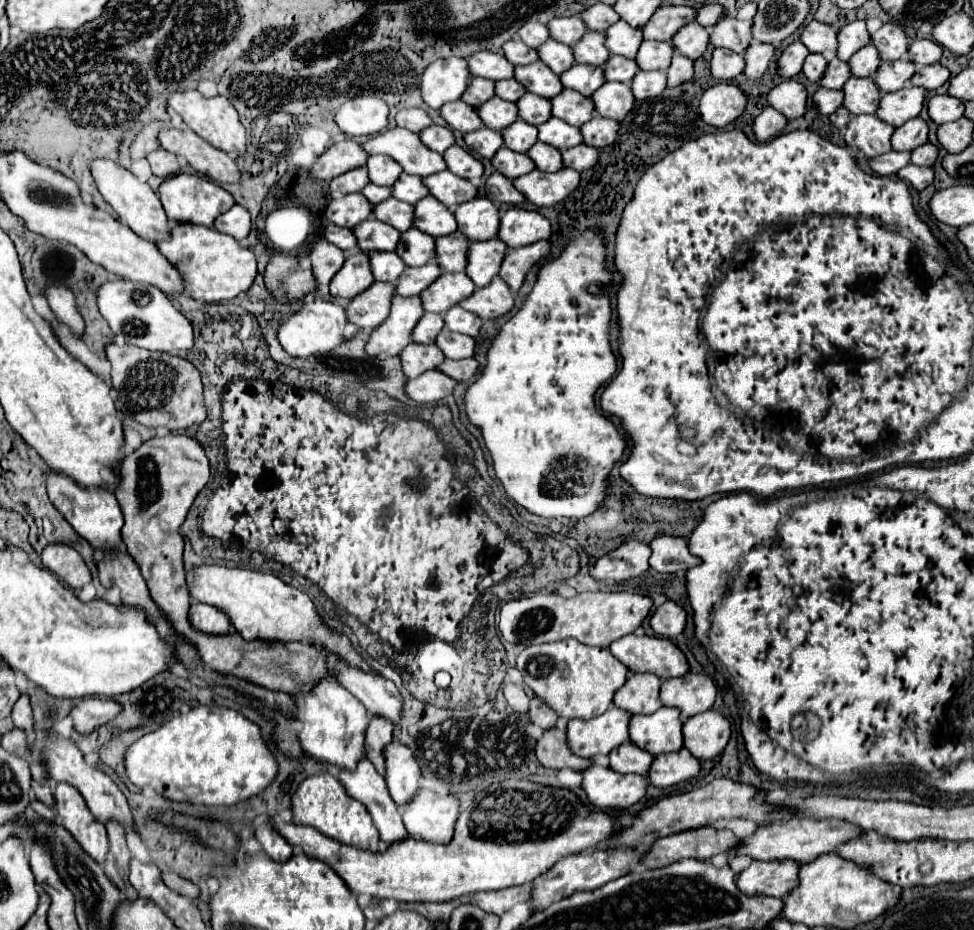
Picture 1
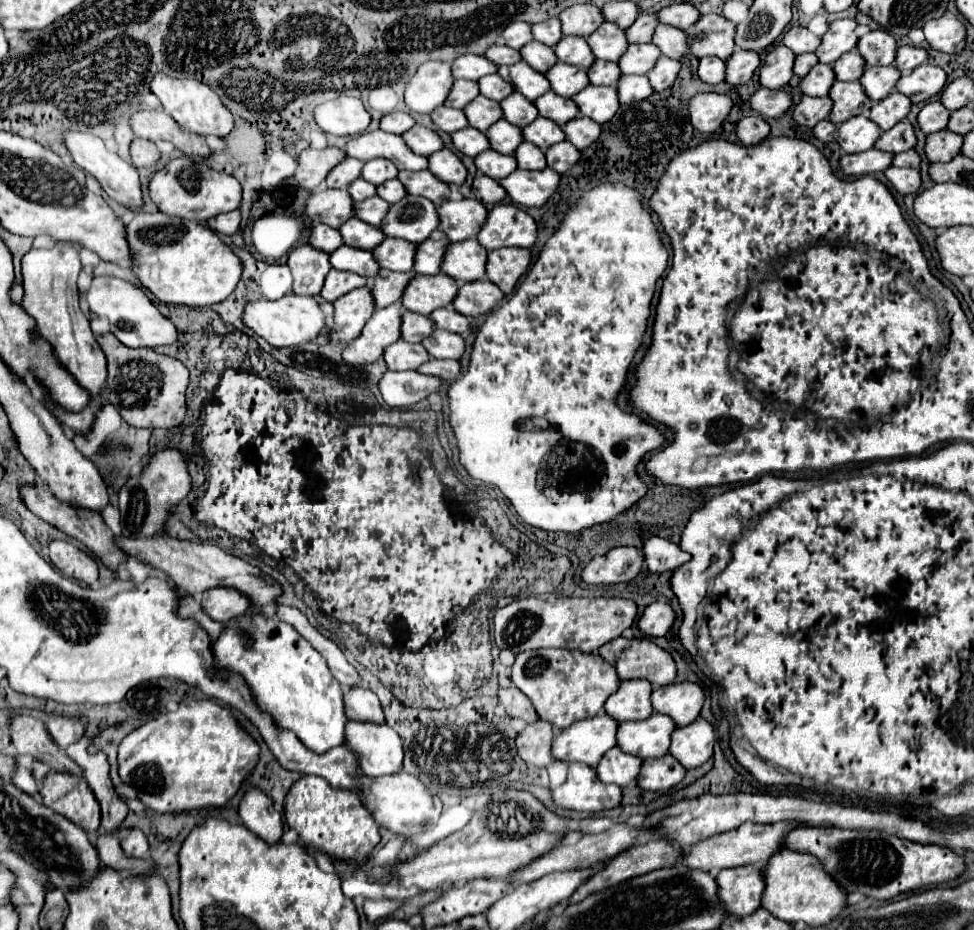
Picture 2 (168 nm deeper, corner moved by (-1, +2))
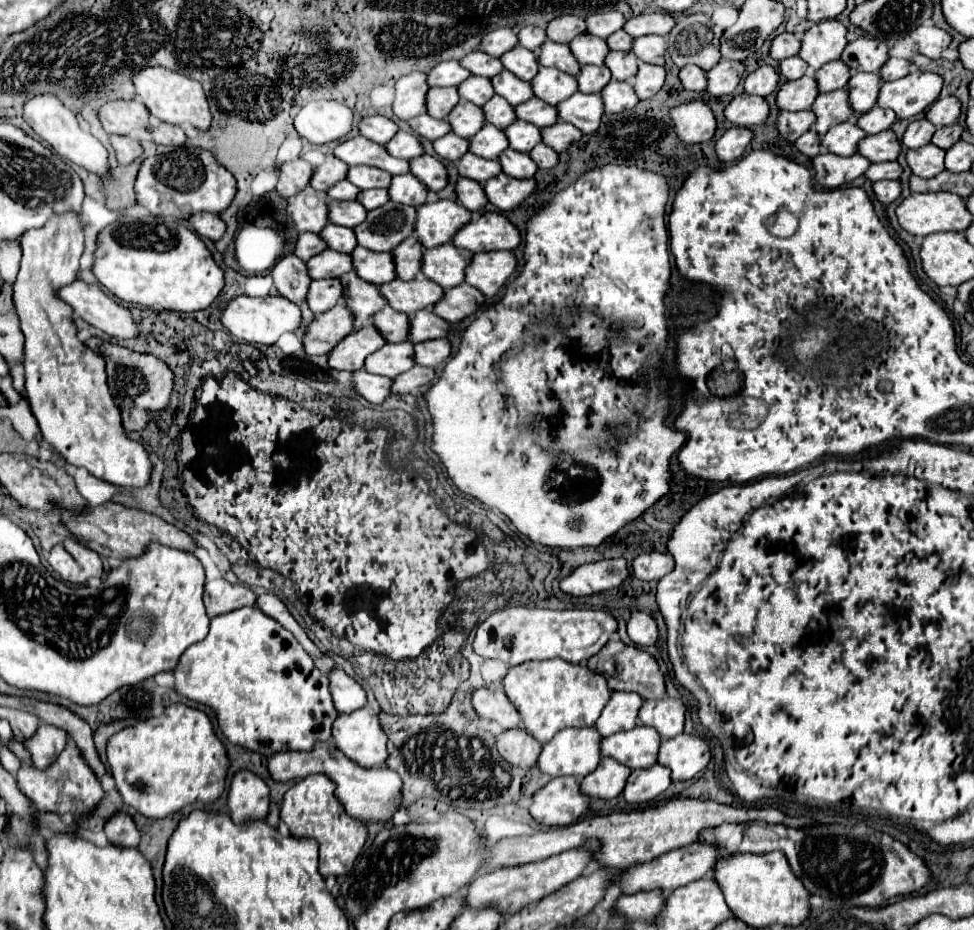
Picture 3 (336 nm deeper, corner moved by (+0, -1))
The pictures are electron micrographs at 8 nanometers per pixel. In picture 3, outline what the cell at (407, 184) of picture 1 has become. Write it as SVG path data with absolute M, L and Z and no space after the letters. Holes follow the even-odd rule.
M372 188L372 190L362 190L358 194L358 202L362 202L368 210L374 210L378 206L384 206L390 200L386 188Z

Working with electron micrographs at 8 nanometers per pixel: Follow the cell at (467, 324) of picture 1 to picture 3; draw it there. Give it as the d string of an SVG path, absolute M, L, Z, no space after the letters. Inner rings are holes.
M418 310L410 318L410 340L424 342L432 338L446 338L450 326L452 324L448 320L442 320L432 310Z

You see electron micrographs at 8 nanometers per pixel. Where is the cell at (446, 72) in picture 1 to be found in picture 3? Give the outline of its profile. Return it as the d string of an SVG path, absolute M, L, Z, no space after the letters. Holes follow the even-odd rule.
M410 72L396 82L396 98L394 98L394 114L402 120L416 118L426 114L426 94L430 86L426 80L426 72Z

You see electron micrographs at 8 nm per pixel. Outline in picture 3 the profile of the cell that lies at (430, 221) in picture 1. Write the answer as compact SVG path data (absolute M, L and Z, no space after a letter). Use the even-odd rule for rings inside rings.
M388 202L380 208L370 210L366 222L362 222L362 226L356 226L354 232L360 246L376 252L390 252L414 232L414 226L414 206Z

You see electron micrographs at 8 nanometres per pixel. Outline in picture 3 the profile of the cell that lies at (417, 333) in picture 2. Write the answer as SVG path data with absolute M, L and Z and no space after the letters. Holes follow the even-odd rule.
M386 306L382 312L378 312L372 318L374 326L378 326L378 330L382 330L382 336L386 338L386 342L406 342L410 340L410 318L402 312L392 310L390 306Z

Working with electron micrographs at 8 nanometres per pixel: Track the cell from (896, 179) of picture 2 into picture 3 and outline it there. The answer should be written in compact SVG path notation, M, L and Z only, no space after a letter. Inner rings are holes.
M880 180L880 182L874 182L874 192L882 204L890 204L896 198L900 198L902 184L900 180Z

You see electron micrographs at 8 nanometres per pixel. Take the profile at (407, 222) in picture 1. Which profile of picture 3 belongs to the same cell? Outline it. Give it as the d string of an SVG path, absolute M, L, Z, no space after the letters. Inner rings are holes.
M330 200L330 222L356 228L366 220L366 208L354 200L354 202L340 202L340 200Z

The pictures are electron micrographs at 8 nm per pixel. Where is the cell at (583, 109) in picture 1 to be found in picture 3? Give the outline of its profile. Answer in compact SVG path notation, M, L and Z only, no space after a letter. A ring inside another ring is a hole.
M530 98L528 102L518 104L514 110L520 120L526 120L538 128L548 128L554 122L558 122L556 106L548 106L546 102L538 100L538 98Z

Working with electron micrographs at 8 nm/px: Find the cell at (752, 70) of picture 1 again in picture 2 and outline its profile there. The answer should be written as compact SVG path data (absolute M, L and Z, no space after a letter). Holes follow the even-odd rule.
M737 49L731 59L725 61L725 67L727 67L727 75L725 75L725 83L729 85L743 85L747 83L755 69L759 67L759 55L755 51L743 51L743 49Z

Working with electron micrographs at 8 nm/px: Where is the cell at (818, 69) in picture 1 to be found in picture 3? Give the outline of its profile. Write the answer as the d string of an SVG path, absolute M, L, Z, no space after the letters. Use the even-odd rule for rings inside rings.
M792 56L792 58L786 58L780 62L780 74L786 80L796 80L796 78L804 76L806 70L808 70L808 66L800 56Z

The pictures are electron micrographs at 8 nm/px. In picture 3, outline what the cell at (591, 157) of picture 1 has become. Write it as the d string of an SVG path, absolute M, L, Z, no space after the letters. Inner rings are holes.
M538 144L534 146L534 150L530 150L530 156L534 158L534 162L538 164L538 168L542 170L550 170L554 166L558 166L558 152L554 152L550 146L546 144Z

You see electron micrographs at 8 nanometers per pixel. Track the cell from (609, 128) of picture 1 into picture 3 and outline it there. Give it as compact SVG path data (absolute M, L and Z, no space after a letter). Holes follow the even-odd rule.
M558 122L550 128L542 128L542 142L552 146L556 152L564 152L572 142L578 142L580 138L582 132L566 122Z

